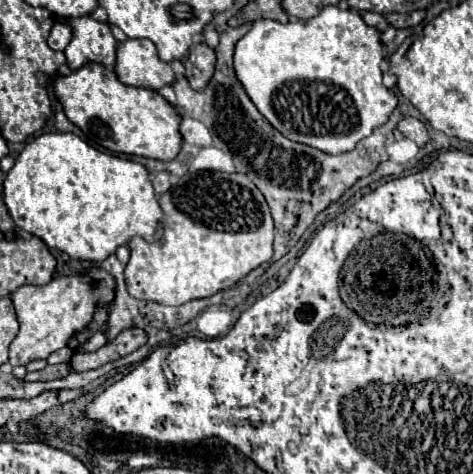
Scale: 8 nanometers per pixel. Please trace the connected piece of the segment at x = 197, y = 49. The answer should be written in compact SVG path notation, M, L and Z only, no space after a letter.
M198 42L196 46L192 46L188 58L184 60L184 66L186 66L186 78L194 90L204 90L204 86L214 74L214 64L216 54L208 44Z

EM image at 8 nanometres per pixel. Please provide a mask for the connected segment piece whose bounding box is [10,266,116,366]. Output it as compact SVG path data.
M90 266L72 276L56 276L46 286L20 286L14 294L14 308L20 320L20 332L10 344L10 364L26 366L36 358L48 358L52 352L82 332L100 306L110 308L116 296L116 278L100 266Z

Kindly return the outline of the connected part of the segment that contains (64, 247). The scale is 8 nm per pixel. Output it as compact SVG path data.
M48 132L28 142L16 158L14 168L6 174L2 194L18 228L42 238L48 248L66 252L70 258L102 262L132 236L142 236L146 242L154 242L162 236L162 210L158 206L148 170L131 159L88 146L76 134Z

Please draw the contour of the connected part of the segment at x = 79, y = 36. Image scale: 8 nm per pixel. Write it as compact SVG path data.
M92 16L74 18L70 24L74 36L64 50L70 70L78 70L88 62L112 68L116 62L118 42L114 40L110 26L106 22L94 20Z

